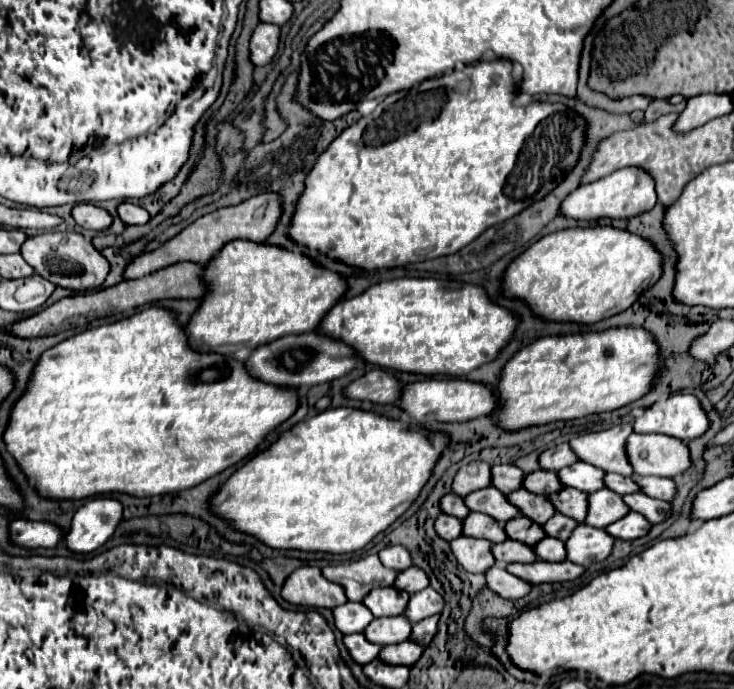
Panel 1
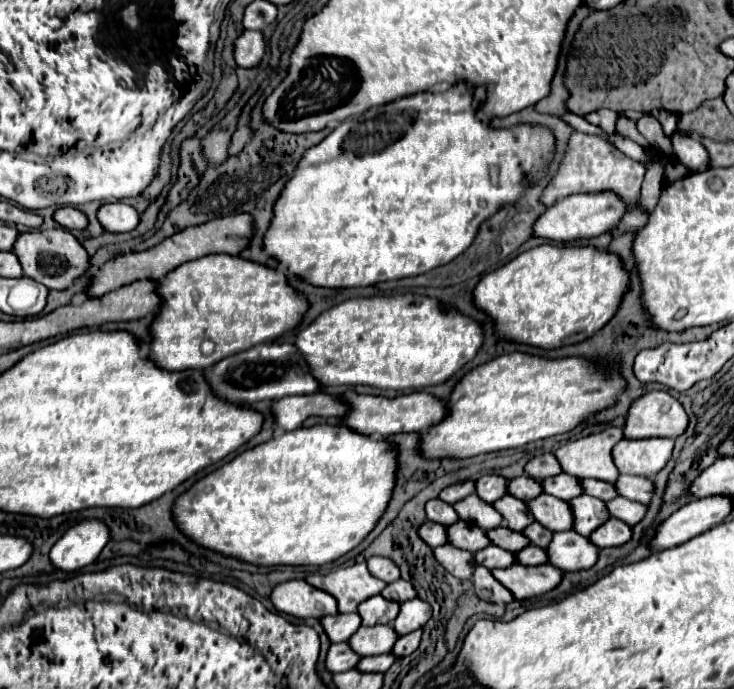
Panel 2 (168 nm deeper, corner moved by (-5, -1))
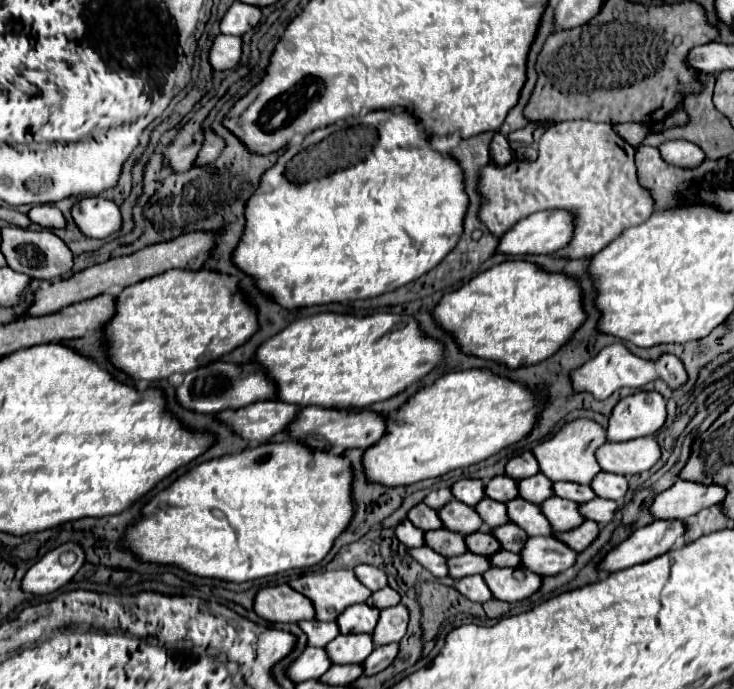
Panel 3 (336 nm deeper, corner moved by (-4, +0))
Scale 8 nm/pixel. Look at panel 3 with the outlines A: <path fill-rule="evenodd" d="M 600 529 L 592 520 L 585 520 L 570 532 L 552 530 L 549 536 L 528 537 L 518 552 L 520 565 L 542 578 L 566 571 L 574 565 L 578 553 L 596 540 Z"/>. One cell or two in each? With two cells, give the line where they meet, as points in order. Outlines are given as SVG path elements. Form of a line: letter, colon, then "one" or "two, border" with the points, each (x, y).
A: two, border (551, 535), (565, 544), (578, 552)

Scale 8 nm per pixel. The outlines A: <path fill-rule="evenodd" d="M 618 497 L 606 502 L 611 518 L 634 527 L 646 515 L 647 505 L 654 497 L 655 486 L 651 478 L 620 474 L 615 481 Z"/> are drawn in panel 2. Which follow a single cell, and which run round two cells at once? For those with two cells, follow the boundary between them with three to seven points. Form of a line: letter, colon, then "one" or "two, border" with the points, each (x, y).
A: two, border (619, 496), (625, 496), (646, 505)

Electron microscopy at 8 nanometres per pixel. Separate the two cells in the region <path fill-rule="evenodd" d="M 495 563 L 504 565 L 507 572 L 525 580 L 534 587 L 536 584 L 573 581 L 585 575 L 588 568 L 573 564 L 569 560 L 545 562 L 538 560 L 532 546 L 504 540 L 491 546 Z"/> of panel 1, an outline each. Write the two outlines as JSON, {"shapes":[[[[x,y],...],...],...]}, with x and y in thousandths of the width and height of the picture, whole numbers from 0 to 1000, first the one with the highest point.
{"shapes":[[[[693,782],[672,790],[669,804],[674,811],[674,817],[687,821],[695,817],[723,817],[733,813],[725,792]]],[[[729,813],[723,817],[689,819],[691,830],[715,842],[728,852],[730,848],[781,843],[797,835],[801,824],[781,819],[775,813],[749,814]]]]}

